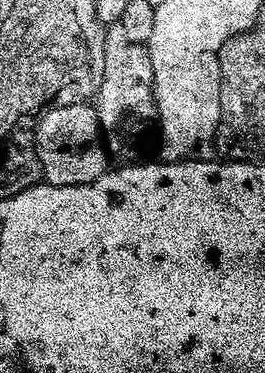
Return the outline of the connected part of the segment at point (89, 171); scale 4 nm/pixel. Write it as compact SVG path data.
M84 103L82 105L70 105L69 107L57 107L53 111L44 113L38 125L39 130L33 133L33 140L35 148L39 151L39 162L43 168L43 181L46 184L84 185L97 180L99 176L107 172L109 157L101 144L99 116L95 113L94 104Z

